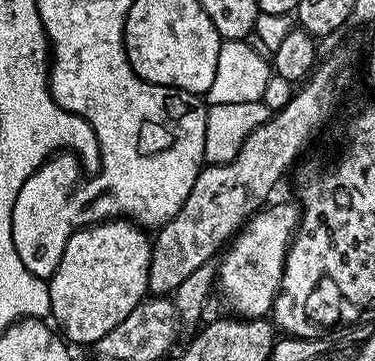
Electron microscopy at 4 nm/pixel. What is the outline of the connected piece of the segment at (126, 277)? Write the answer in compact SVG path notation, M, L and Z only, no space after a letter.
M113 218L107 222L101 222L94 226L83 226L75 230L66 244L66 252L62 252L62 260L52 277L47 279L50 292L50 314L60 325L60 330L72 342L88 342L94 344L106 336L134 308L139 302L144 301L149 293L148 273L150 272L150 260L152 259L152 242L141 227L123 218Z

